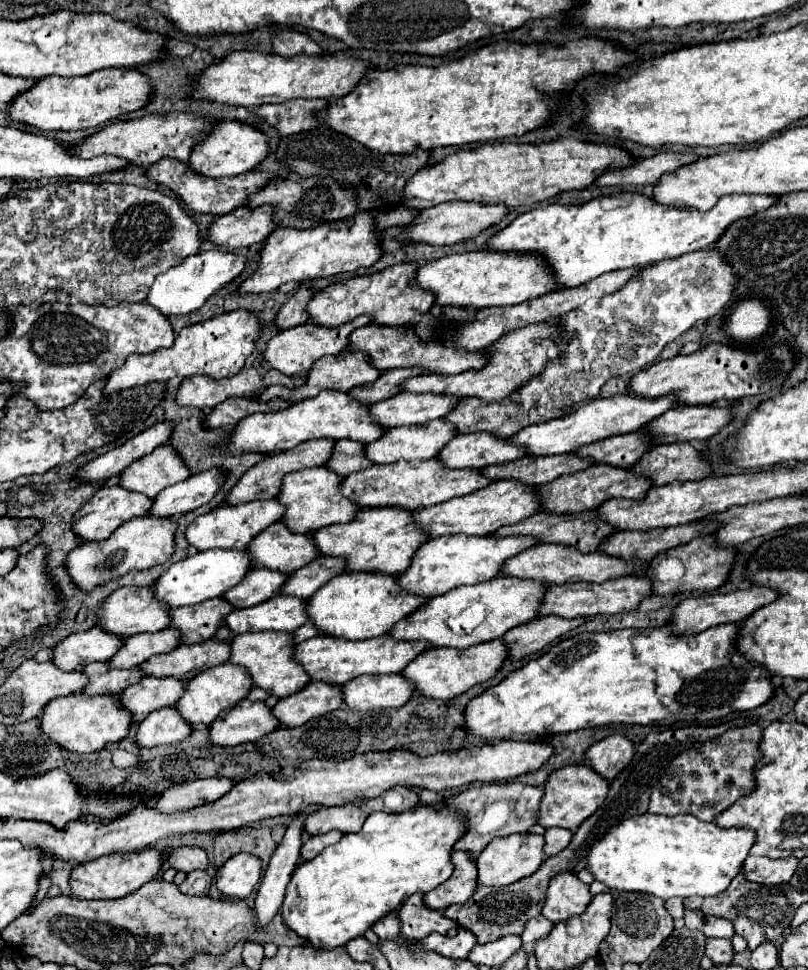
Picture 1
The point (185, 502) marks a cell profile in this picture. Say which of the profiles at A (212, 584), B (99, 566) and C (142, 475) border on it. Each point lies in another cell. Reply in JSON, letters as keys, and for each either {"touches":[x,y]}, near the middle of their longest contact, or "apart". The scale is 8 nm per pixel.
{"A":"apart","B":{"touches":[162,516]},"C":{"touches":[172,484]}}

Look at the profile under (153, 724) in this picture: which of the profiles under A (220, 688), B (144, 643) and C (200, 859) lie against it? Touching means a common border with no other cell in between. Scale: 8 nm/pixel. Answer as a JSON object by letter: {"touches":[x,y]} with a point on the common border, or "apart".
{"A":{"touches":[183,718]},"B":"apart","C":"apart"}

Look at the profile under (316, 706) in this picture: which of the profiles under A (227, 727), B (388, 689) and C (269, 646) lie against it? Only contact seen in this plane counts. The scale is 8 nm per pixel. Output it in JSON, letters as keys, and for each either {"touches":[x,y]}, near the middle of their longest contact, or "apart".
{"A":{"touches":[276,717]},"B":{"touches":[343,696]},"C":{"touches":[296,692]}}

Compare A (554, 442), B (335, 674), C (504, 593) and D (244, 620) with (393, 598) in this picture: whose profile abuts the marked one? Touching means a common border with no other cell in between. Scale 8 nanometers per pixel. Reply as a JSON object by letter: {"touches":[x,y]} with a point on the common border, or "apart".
{"A":"apart","B":{"touches":[350,639]},"C":{"touches":[408,615]},"D":{"touches":[306,611]}}

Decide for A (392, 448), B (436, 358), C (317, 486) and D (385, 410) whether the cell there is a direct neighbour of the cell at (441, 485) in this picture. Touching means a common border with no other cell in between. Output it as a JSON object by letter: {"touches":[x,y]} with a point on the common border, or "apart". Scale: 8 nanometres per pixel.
{"A":{"touches":[405,460]},"B":"apart","C":{"touches":[347,496]},"D":"apart"}

